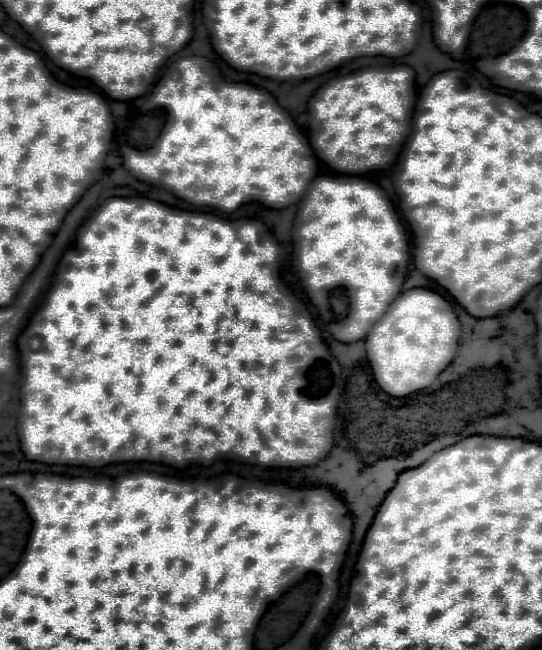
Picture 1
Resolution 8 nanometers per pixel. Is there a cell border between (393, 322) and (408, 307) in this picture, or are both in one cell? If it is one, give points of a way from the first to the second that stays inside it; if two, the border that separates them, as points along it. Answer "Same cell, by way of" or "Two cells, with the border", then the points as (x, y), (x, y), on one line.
Same cell, by way of (393, 319)

